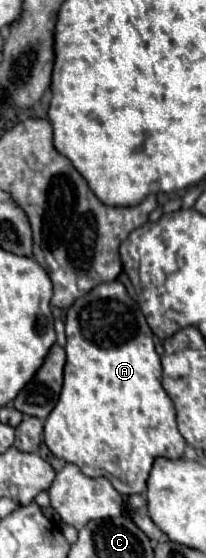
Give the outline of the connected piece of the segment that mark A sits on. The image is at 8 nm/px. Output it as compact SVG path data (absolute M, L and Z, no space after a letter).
M115 282L97 284L91 292L77 298L65 316L67 362L59 402L45 420L45 444L61 460L77 464L89 478L107 478L121 496L141 494L153 460L157 456L181 458L185 440L177 430L175 408L161 386L161 360L153 346L153 332L143 312L127 294L125 286Z

